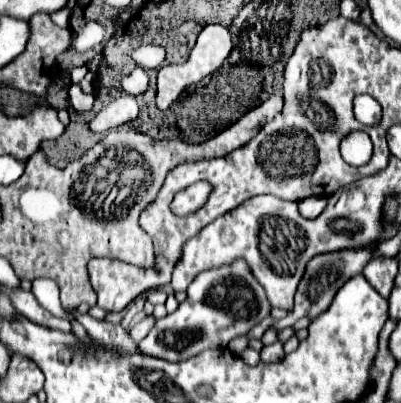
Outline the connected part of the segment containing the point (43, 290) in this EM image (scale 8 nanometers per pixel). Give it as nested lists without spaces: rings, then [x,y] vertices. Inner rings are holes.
[[[34,279],[32,281],[32,293],[34,297],[38,299],[38,303],[48,309],[52,315],[56,317],[64,317],[68,321],[72,321],[74,317],[64,313],[62,305],[60,305],[60,299],[58,299],[58,285],[52,281],[52,279]]]

